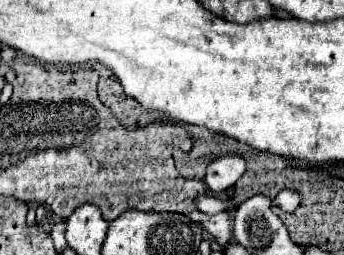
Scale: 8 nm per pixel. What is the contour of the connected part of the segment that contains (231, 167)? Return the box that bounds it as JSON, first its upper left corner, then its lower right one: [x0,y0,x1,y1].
[206,155,246,191]

